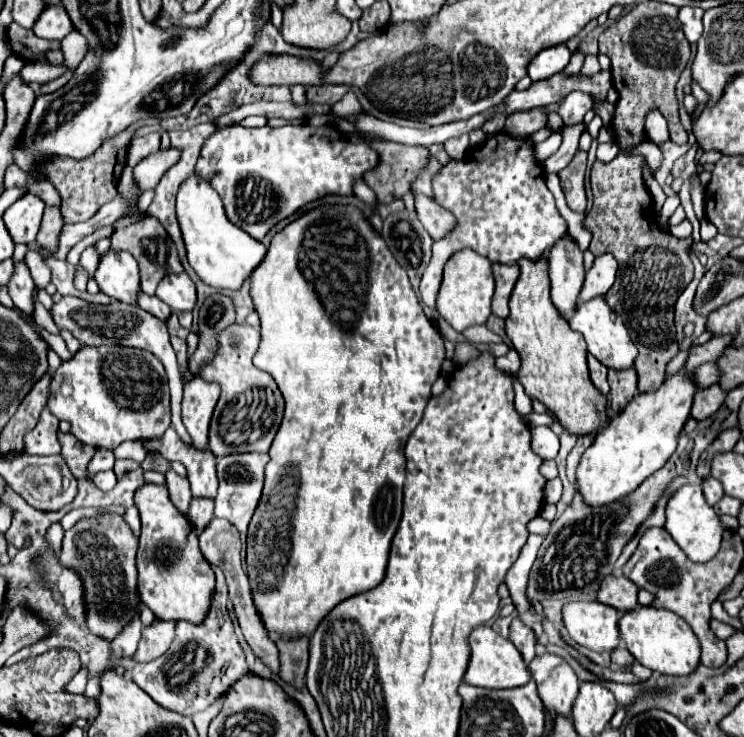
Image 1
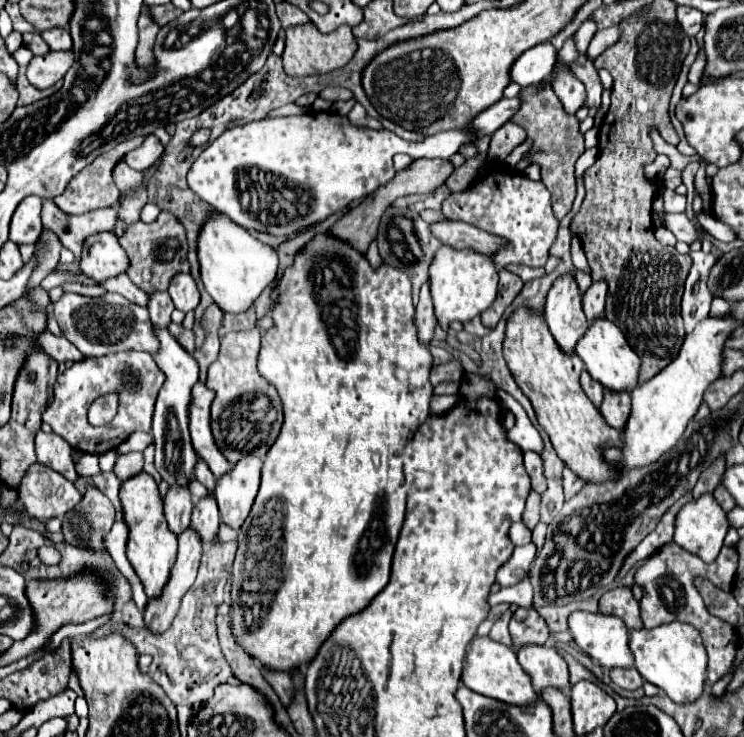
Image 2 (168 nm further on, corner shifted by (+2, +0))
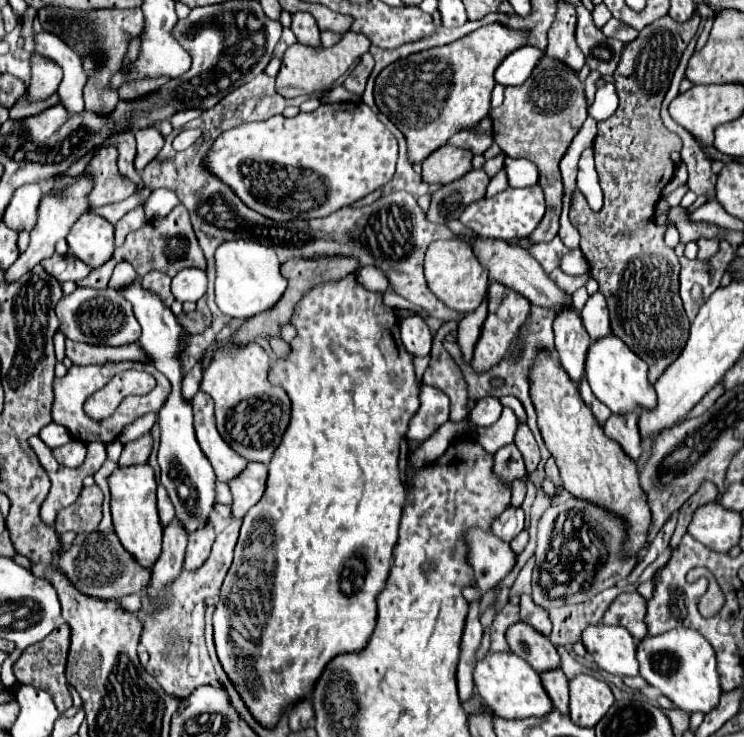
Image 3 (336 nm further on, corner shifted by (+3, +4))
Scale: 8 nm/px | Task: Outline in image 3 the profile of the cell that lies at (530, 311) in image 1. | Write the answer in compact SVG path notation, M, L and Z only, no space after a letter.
M541 351L533 363L533 371L529 371L529 391L531 391L531 399L537 411L537 419L539 419L539 429L543 435L543 441L547 445L547 449L551 451L553 459L557 461L557 467L561 471L561 479L567 491L571 491L575 497L583 497L589 499L617 515L621 515L623 519L629 521L631 529L629 529L629 537L627 537L627 545L625 551L627 553L635 553L637 549L643 547L645 543L645 535L647 535L647 527L651 525L651 513L647 507L647 499L639 487L639 471L633 459L629 459L625 455L625 451L621 451L621 445L615 443L615 439L607 439L603 427L597 423L597 419L593 419L593 413L589 411L589 407L585 405L585 401L579 395L579 387L569 379L569 375L565 373L565 369L561 367L561 363L553 357L551 351Z

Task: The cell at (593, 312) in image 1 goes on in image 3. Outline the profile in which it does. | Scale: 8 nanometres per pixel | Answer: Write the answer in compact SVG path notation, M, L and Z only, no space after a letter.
M607 335L605 339L597 339L589 347L589 355L585 359L585 375L595 393L595 397L605 403L613 413L637 411L639 407L655 407L657 397L655 389L647 381L647 365L639 359L619 337Z

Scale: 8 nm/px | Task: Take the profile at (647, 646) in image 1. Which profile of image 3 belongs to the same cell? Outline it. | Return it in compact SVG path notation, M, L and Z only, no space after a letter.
M677 627L677 631L667 631L665 635L647 635L637 645L637 661L639 675L669 697L679 709L709 713L719 703L721 687L715 671L715 651L699 631Z

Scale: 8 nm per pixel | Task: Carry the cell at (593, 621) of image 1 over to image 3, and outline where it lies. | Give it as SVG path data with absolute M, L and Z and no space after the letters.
M605 623L589 625L583 631L581 641L603 671L619 677L639 675L639 665L635 659L637 643L625 627Z

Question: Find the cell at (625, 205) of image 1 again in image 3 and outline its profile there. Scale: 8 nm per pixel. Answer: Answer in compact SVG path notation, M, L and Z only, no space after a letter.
M697 7L693 21L675 23L669 15L641 29L637 39L621 51L621 63L613 73L619 95L617 111L597 123L595 169L605 193L601 211L591 211L587 201L573 197L569 221L581 233L581 251L589 261L589 273L607 299L611 331L649 365L653 383L681 353L689 337L689 319L679 297L681 263L675 249L663 243L665 227L655 223L655 207L665 185L673 179L671 151L681 149L681 139L665 129L659 109L683 51L697 33L701 17Z

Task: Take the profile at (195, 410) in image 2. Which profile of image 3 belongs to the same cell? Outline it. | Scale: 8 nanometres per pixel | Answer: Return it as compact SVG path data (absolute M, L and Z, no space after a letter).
M197 391L197 395L191 399L191 403L193 403L193 415L195 415L195 435L201 445L201 451L211 461L217 479L227 483L229 479L237 477L245 469L247 459L237 455L221 439L221 435L215 427L213 399L209 399L209 395L205 395L203 391Z

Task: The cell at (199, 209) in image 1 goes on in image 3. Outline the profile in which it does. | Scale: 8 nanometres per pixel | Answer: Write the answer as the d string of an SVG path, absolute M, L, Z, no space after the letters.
M233 239L225 241L215 249L215 303L221 309L221 313L229 317L253 317L263 309L269 309L279 301L279 297L285 291L285 279L279 273L279 259L273 251L273 247L265 247L259 241L249 241L249 239Z

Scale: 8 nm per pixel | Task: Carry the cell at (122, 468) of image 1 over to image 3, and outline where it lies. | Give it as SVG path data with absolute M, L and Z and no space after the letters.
M143 435L135 441L129 441L121 453L121 459L119 459L119 465L121 467L129 467L129 465L145 465L147 459L149 459L149 453L151 453L151 435Z

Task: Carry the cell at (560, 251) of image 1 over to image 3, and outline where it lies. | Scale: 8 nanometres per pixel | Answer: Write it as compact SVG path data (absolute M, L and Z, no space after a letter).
M573 305L561 307L561 311L557 311L553 321L553 333L559 363L577 383L585 373L585 353L591 345L591 339Z

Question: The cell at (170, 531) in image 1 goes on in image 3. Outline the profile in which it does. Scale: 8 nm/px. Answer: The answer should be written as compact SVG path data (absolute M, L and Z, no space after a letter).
M149 465L117 467L109 477L109 489L111 489L113 527L121 545L133 557L137 557L137 563L143 563L143 567L153 569L157 555L161 555L161 537L163 537L163 525L155 503L157 485L153 469Z

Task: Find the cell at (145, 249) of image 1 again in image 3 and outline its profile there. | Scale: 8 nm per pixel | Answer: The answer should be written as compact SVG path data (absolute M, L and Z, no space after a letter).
M177 205L167 217L147 221L141 229L131 231L121 247L115 249L115 255L111 259L115 265L119 261L127 261L133 265L139 277L147 275L149 271L161 271L169 277L175 277L185 267L199 267L205 269L205 257L197 243L197 237L193 233L189 213L183 205Z

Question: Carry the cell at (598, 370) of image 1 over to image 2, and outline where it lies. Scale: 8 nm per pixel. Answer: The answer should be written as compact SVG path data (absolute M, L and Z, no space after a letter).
M582 371L582 375L580 375L580 385L582 385L586 397L588 397L596 407L600 407L600 405L602 405L604 391L602 391L602 387L598 387L598 383L594 383L594 381L590 379L590 375L586 375L586 371Z

